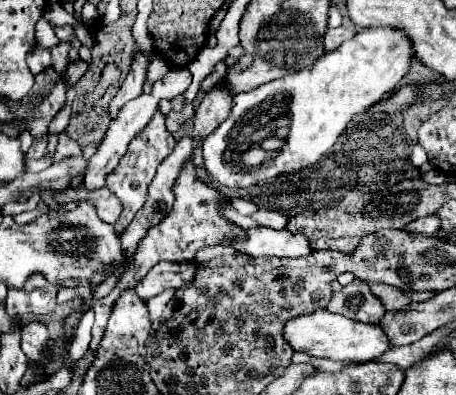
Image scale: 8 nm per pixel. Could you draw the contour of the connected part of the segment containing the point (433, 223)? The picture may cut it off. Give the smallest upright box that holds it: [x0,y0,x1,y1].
[406,213,440,235]

